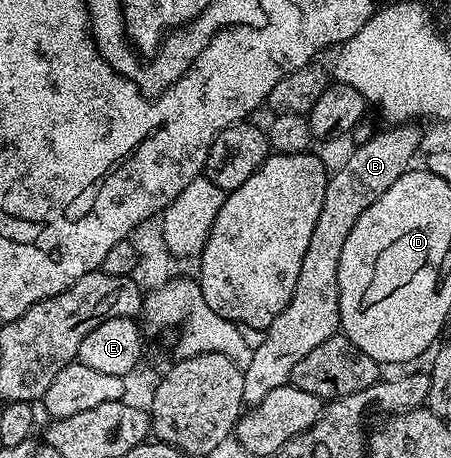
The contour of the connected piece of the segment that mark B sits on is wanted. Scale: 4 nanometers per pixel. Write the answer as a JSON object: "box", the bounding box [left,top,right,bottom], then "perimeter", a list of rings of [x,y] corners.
{"box":[243,123,419,407],"perimeter":[[[404,123],[384,128],[384,133],[361,142],[348,155],[347,162],[336,173],[334,170],[328,176],[325,203],[321,203],[321,215],[317,215],[317,227],[313,227],[313,235],[309,238],[309,248],[305,251],[305,259],[301,259],[301,275],[297,275],[297,287],[293,287],[293,295],[285,311],[281,311],[281,315],[277,315],[277,319],[273,319],[271,326],[266,329],[265,335],[260,336],[263,338],[260,339],[259,345],[257,341],[253,348],[253,359],[249,359],[249,367],[243,370],[244,406],[250,407],[261,403],[261,399],[265,399],[269,391],[288,384],[293,367],[297,367],[297,363],[305,359],[305,355],[309,355],[313,347],[318,347],[321,343],[325,343],[325,339],[336,336],[340,332],[337,267],[341,267],[341,251],[345,247],[345,239],[349,239],[349,231],[353,231],[353,223],[361,219],[364,211],[373,207],[373,203],[377,203],[377,199],[381,199],[381,195],[385,195],[385,191],[389,191],[389,187],[393,187],[393,183],[397,183],[397,179],[401,179],[401,175],[412,168],[411,160],[419,149],[419,127],[415,123]]]}

